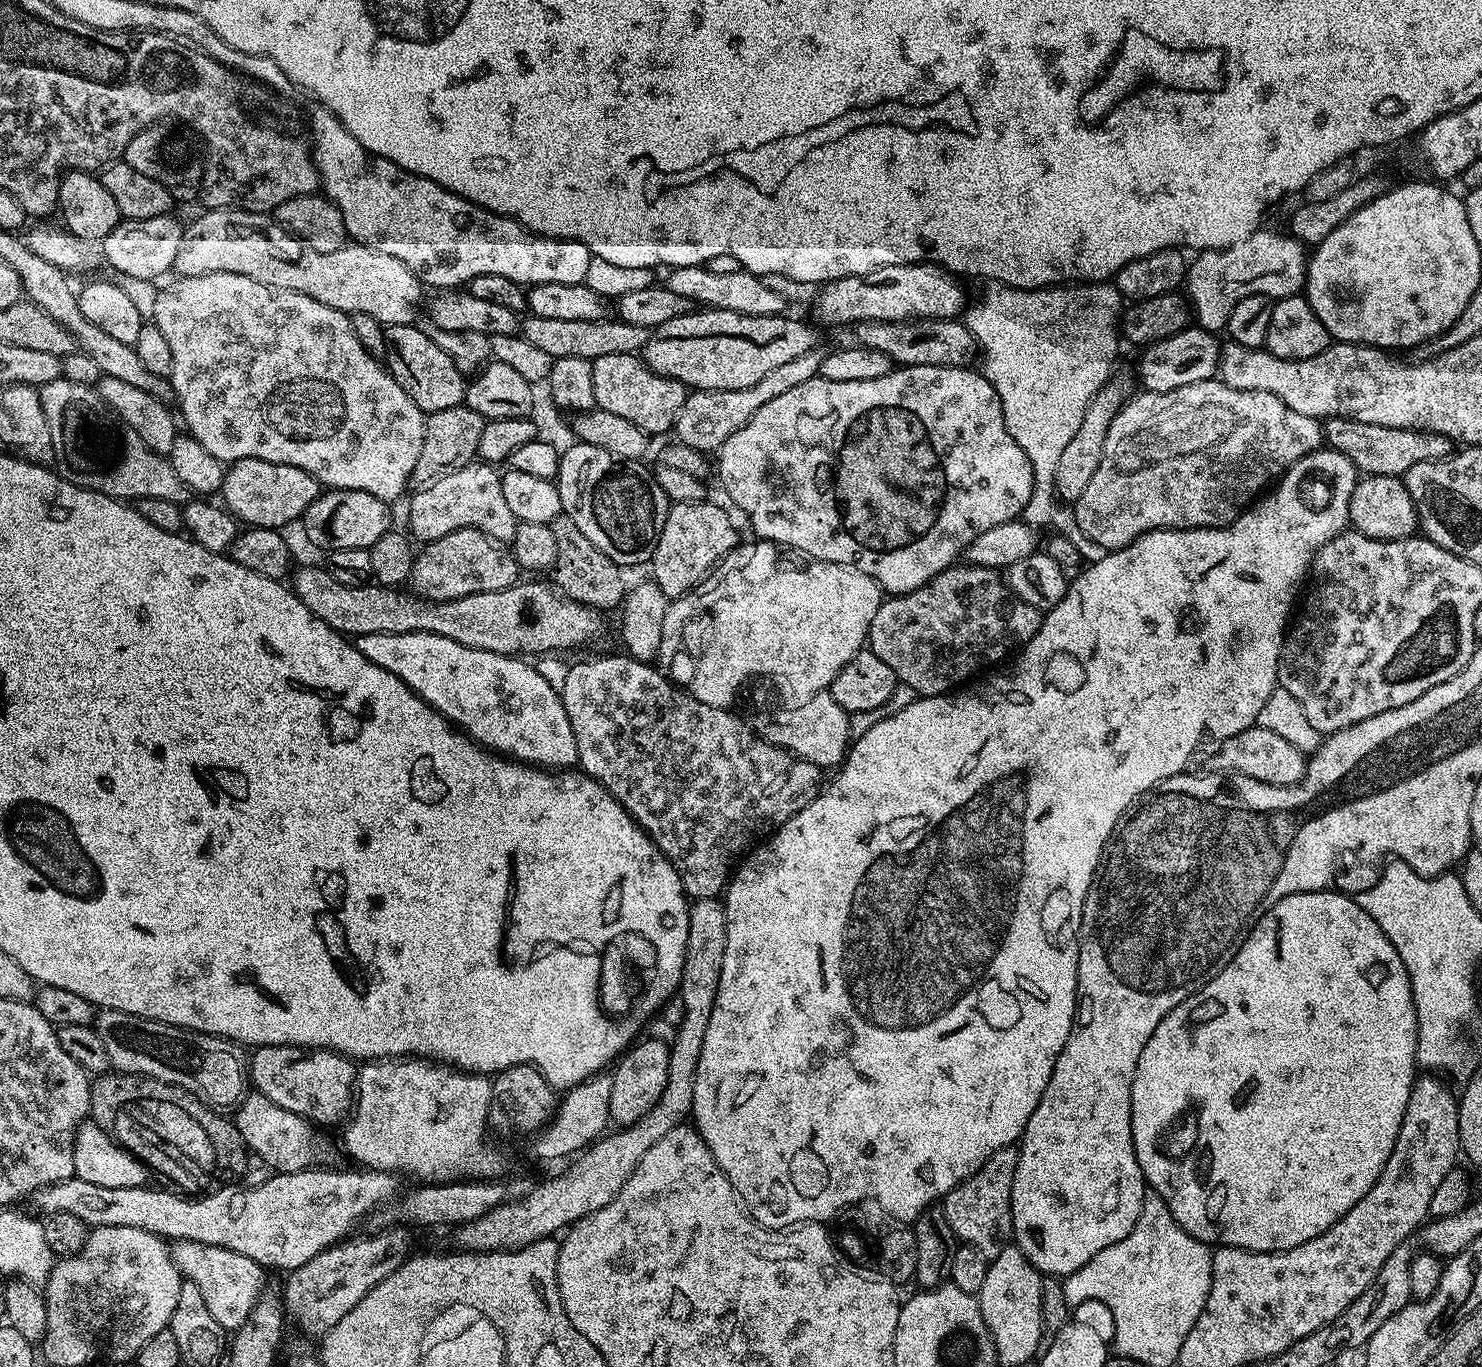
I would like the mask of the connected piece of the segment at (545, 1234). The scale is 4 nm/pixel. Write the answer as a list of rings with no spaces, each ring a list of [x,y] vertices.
[[[717,897],[692,900],[688,910],[688,933],[686,934],[686,958],[682,962],[682,978],[678,989],[680,1008],[684,1013],[680,1016],[680,1025],[676,1033],[670,1036],[670,1066],[666,1070],[666,1090],[662,1090],[662,1098],[654,1102],[654,1106],[638,1122],[609,1131],[599,1140],[588,1145],[571,1161],[565,1172],[544,1180],[540,1185],[529,1187],[525,1196],[517,1200],[508,1200],[502,1206],[494,1206],[482,1218],[474,1218],[455,1229],[457,1249],[466,1252],[507,1252],[514,1248],[524,1248],[535,1240],[555,1237],[561,1230],[567,1229],[583,1216],[589,1216],[594,1210],[602,1210],[618,1194],[630,1178],[630,1174],[642,1162],[642,1154],[660,1141],[674,1126],[685,1123],[692,1114],[694,1100],[694,1070],[698,1070],[698,1058],[702,1054],[702,1038],[706,1038],[706,1026],[710,1026],[710,1014],[714,1010],[714,998],[718,998],[718,978],[722,970],[722,954],[726,954],[726,914],[723,903]]]

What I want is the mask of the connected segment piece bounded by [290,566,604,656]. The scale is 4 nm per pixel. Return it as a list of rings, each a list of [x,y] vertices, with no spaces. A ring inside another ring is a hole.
[[[324,566],[298,568],[290,576],[290,587],[296,597],[322,618],[322,622],[349,638],[379,632],[425,632],[450,638],[462,646],[516,656],[528,654],[524,652],[560,654],[563,648],[580,648],[590,643],[604,628],[601,609],[570,599],[551,583],[518,582],[513,588],[497,592],[470,594],[453,600],[426,600],[411,591],[375,582],[357,588],[342,586],[342,582],[338,582],[338,578],[328,573]]]

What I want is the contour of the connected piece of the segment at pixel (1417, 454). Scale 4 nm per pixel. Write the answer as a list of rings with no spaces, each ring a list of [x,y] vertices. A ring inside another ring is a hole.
[[[1342,416],[1327,417],[1322,427],[1325,443],[1350,458],[1357,471],[1367,476],[1403,477],[1410,466],[1418,462],[1447,459],[1454,448],[1454,442],[1440,432],[1374,426],[1373,423],[1358,422]]]

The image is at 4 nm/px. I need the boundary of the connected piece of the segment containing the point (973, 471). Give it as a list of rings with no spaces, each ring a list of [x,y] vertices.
[[[896,366],[882,378],[870,378],[862,382],[830,382],[817,374],[793,386],[791,390],[786,390],[786,394],[766,402],[766,406],[762,406],[762,410],[758,410],[758,414],[746,422],[746,426],[734,430],[734,434],[730,434],[730,438],[726,438],[726,442],[722,442],[718,449],[714,468],[720,471],[720,484],[725,494],[732,499],[731,507],[748,515],[748,524],[757,532],[755,535],[759,539],[785,549],[797,548],[813,561],[825,560],[862,570],[862,574],[877,580],[885,593],[905,596],[908,592],[916,592],[924,584],[930,583],[939,572],[953,567],[965,555],[974,538],[978,538],[978,534],[994,526],[1002,526],[1002,522],[1023,517],[1026,502],[1030,502],[1030,494],[1034,494],[1034,470],[1030,466],[1030,458],[1026,458],[1022,446],[1010,438],[998,394],[984,377],[983,371],[972,370],[968,366]]]

